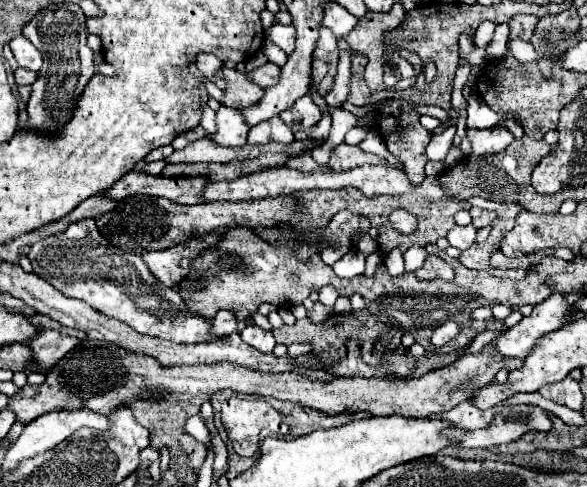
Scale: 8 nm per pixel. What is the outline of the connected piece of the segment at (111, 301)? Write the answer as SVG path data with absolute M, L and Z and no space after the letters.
M92 218L72 222L64 232L38 240L36 244L32 244L28 258L34 272L48 284L58 288L64 296L78 298L98 312L130 324L140 334L180 344L214 340L208 334L210 322L200 316L188 314L180 294L174 288L164 288L148 272L140 256L120 252L118 248L108 244L98 232Z

